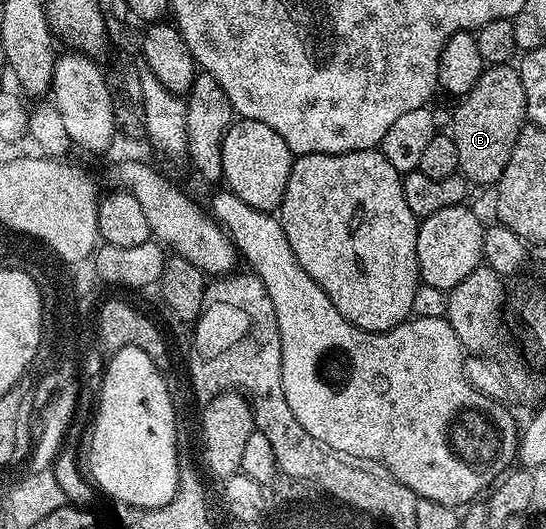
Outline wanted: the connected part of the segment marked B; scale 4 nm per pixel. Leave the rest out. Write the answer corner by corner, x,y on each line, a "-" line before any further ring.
492,64
484,67
477,86
468,96
458,101
459,109
455,112
455,129
449,135
457,142
457,158
459,172
466,176
472,185
498,185
501,174
509,162
509,154
513,154
513,146
517,142
519,132
528,123
527,107
525,106
525,86
521,86
518,67
511,64

